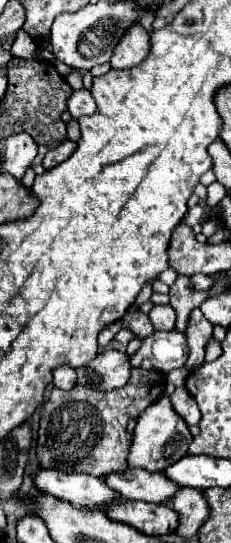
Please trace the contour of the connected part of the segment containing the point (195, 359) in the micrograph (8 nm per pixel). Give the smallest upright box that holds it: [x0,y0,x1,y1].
[186,308,212,370]

